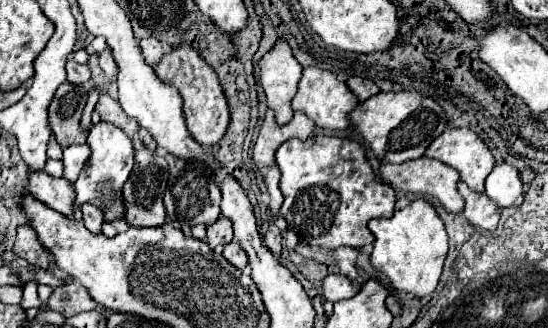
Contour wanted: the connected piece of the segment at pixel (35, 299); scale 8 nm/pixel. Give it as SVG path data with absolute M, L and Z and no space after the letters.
M30 281L23 288L23 300L21 306L24 309L39 308L41 301L37 292L38 284L34 281Z

